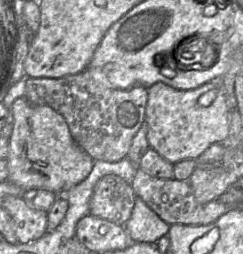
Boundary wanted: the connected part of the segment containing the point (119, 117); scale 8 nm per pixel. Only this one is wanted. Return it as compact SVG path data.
M88 70L61 78L32 78L26 82L24 97L34 105L47 105L66 120L70 133L78 146L95 161L117 162L126 158L133 137L143 125L148 101L148 88L135 85L129 89L113 89L97 83Z

